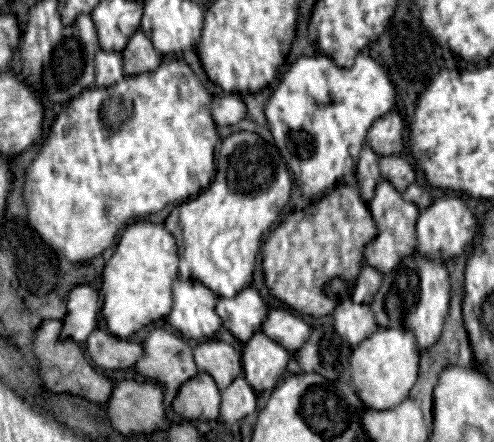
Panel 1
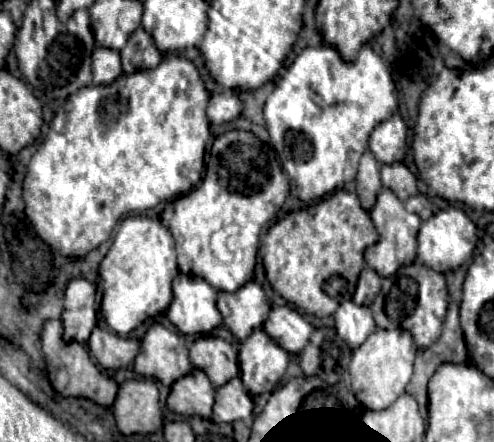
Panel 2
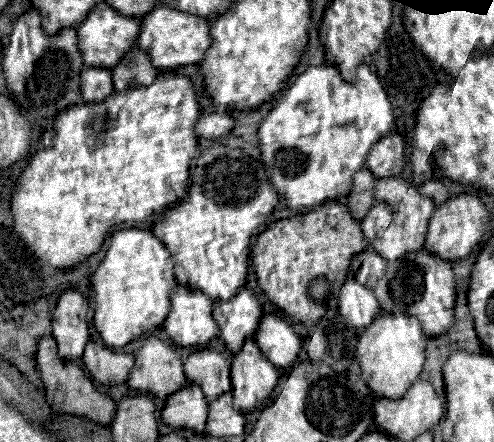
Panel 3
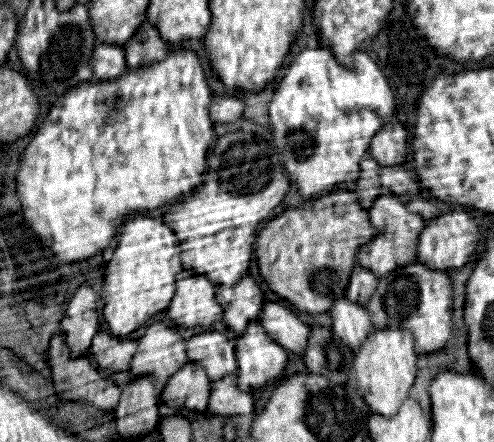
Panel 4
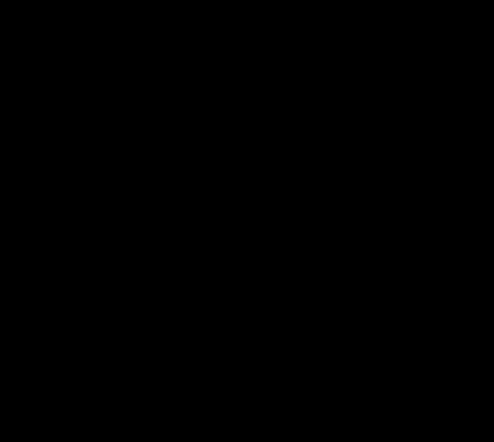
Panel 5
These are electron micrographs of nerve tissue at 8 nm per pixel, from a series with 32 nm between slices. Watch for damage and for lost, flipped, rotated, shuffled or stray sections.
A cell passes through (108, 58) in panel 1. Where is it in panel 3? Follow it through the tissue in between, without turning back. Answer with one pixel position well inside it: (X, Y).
(96, 84)

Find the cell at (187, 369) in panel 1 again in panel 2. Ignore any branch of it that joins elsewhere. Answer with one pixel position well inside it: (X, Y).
(164, 357)

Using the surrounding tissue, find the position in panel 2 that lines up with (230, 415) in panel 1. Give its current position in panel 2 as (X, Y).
(223, 415)

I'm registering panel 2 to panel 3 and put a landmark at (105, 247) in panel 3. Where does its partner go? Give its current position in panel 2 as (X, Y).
(114, 235)

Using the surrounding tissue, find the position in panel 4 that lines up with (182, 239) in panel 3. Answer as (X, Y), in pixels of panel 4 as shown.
(192, 227)

